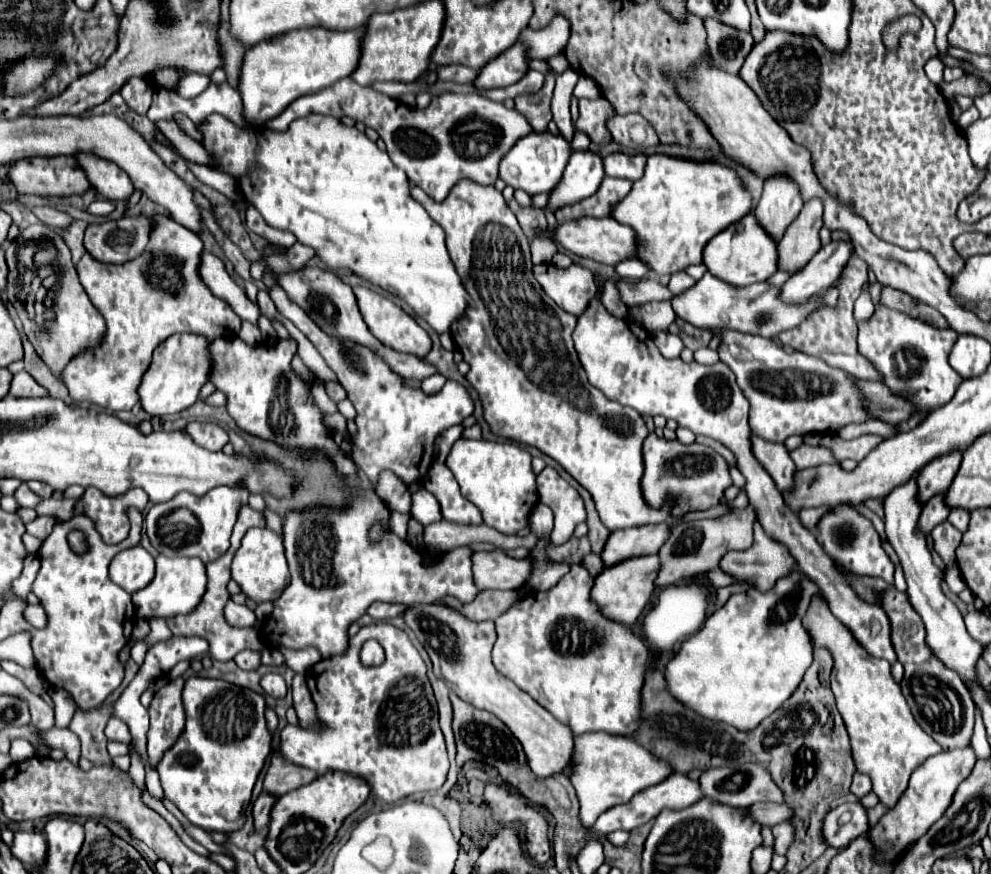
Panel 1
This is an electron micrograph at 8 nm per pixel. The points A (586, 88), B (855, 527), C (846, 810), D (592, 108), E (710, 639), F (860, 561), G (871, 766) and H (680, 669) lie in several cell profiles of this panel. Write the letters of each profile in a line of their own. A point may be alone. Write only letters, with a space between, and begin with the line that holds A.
A
B F
C
D
E H
G

